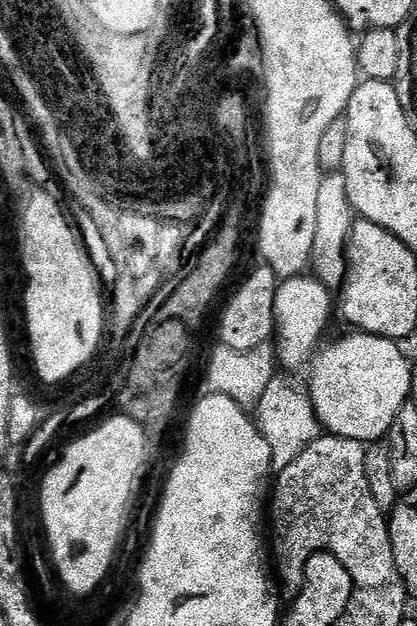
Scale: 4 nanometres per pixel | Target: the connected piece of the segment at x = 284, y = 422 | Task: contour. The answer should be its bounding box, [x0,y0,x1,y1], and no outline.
[255,377,323,472]

